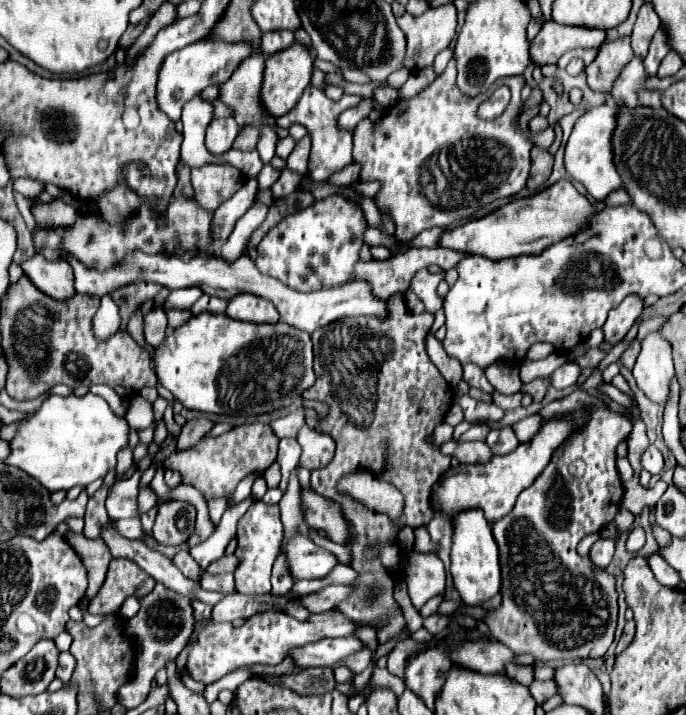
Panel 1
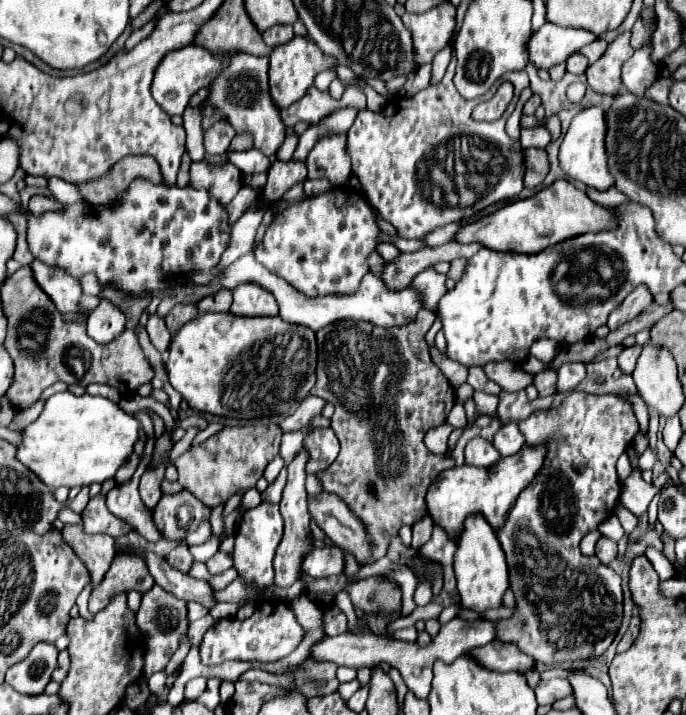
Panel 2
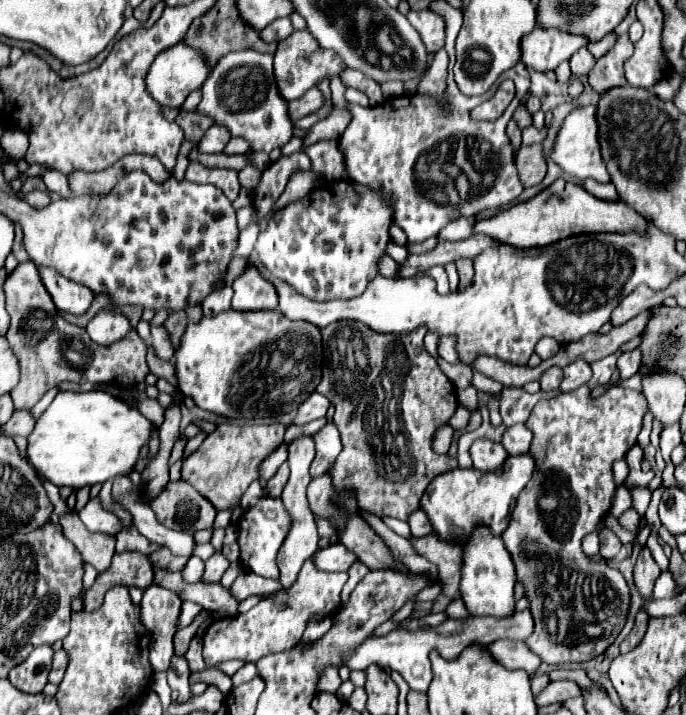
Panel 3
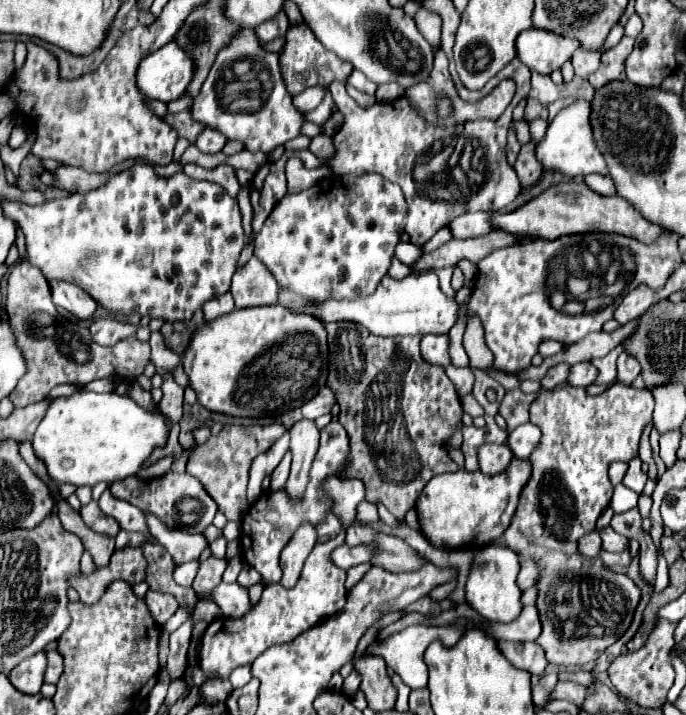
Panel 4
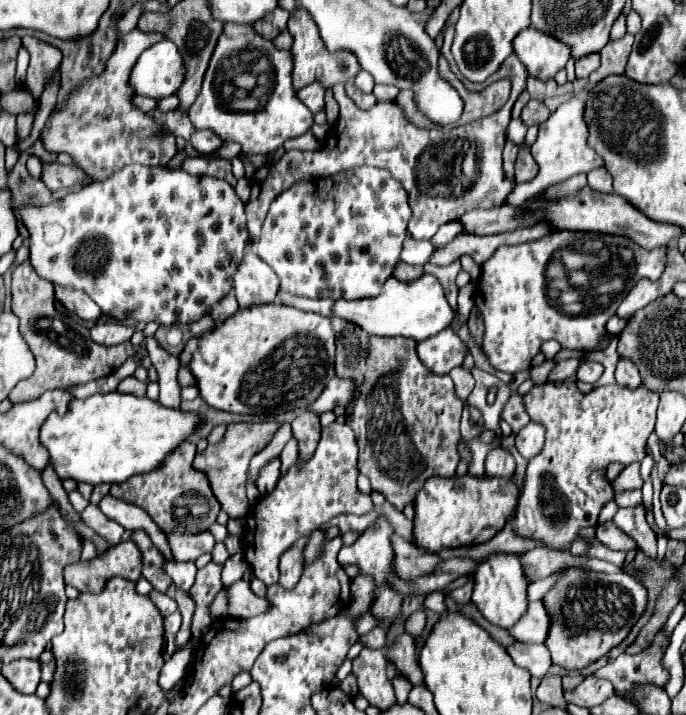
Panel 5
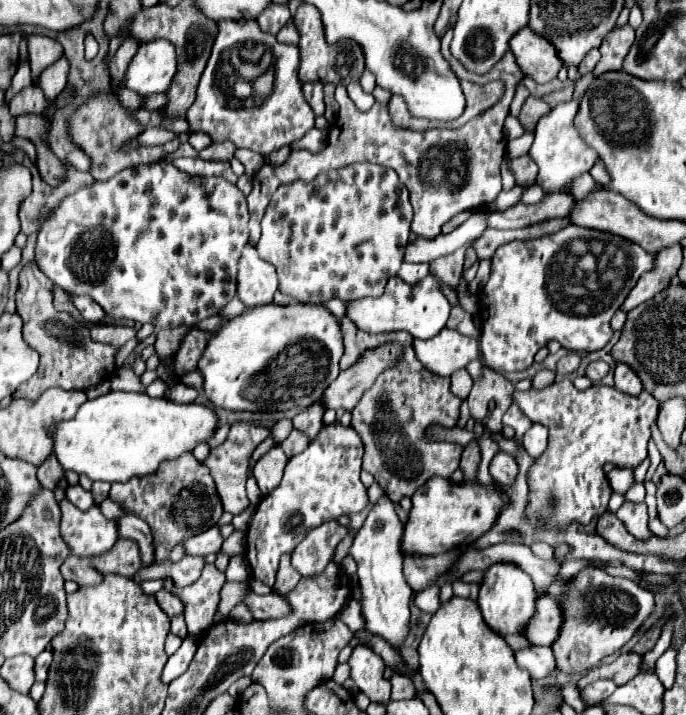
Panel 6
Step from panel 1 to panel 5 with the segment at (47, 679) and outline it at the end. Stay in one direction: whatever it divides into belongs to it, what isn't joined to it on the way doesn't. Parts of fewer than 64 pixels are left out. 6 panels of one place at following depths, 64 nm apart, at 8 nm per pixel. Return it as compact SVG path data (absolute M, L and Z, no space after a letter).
M20 658L20 660L14 660L6 666L2 666L2 674L18 692L34 694L38 682L40 682L40 664L38 664L38 660Z

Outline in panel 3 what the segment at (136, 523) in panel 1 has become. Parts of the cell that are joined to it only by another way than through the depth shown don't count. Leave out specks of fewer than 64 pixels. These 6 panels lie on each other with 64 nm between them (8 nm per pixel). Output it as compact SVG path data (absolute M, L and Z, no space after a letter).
M100 497L90 498L84 508L78 512L78 516L88 530L106 532L112 536L122 530L122 522L100 506Z

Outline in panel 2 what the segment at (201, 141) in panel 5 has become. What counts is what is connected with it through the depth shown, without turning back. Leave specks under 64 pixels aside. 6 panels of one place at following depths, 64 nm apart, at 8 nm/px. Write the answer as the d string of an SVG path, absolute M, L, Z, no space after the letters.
M226 120L216 122L212 128L204 132L204 147L209 155L224 154L230 140L236 136L236 132L230 128Z

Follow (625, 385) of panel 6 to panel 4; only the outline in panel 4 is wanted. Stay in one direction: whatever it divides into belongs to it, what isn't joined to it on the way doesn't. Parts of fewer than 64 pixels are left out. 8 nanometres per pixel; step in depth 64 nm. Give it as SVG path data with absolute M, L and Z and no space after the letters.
M622 352L618 356L618 382L630 386L638 378L638 374L640 374L640 364L632 356Z

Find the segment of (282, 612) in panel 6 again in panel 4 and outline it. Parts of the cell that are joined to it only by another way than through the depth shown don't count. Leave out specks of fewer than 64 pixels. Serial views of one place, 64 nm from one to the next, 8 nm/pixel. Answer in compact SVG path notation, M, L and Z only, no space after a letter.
M232 582L232 584L220 584L220 588L216 588L216 592L212 592L212 596L208 600L214 600L224 616L230 616L230 618L240 618L244 616L252 606L252 600L248 596L248 588L246 586L240 586L238 582Z

